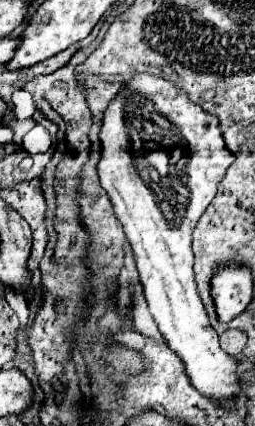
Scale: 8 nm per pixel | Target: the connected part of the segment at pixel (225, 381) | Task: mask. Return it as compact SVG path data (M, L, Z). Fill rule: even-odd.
M140 74L134 76L106 108L100 140L102 160L98 164L98 176L124 226L148 308L160 332L168 346L184 360L198 392L214 402L236 396L236 364L220 348L218 334L210 326L198 296L192 270L194 252L190 248L192 228L212 202L218 180L234 160L218 130L216 116L192 104L186 94L168 84L168 80ZM158 118L170 122L170 128L164 128ZM128 136L138 136L138 140L130 144L130 152ZM152 152L168 152L170 172L166 176L148 162Z

